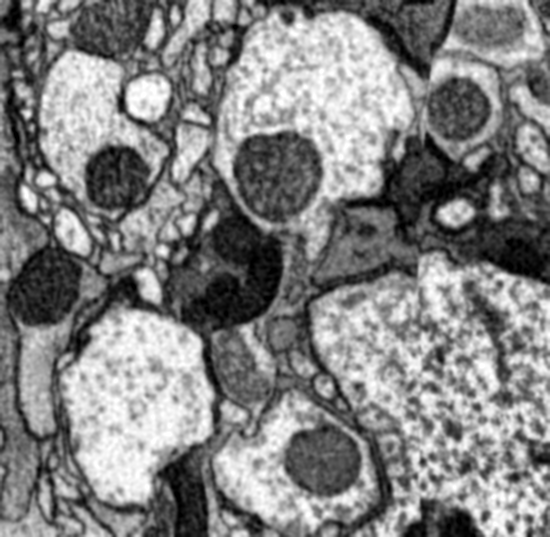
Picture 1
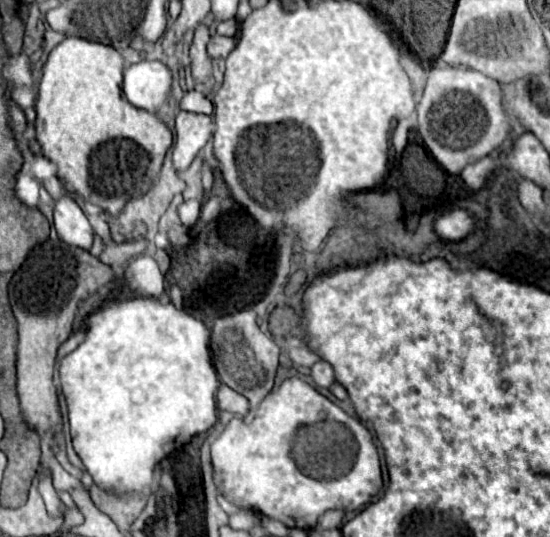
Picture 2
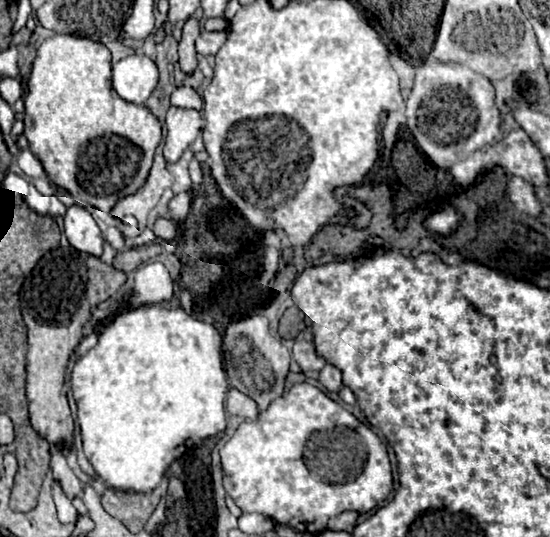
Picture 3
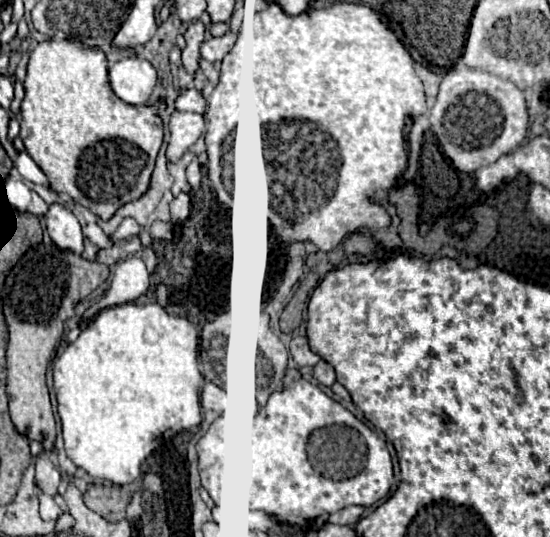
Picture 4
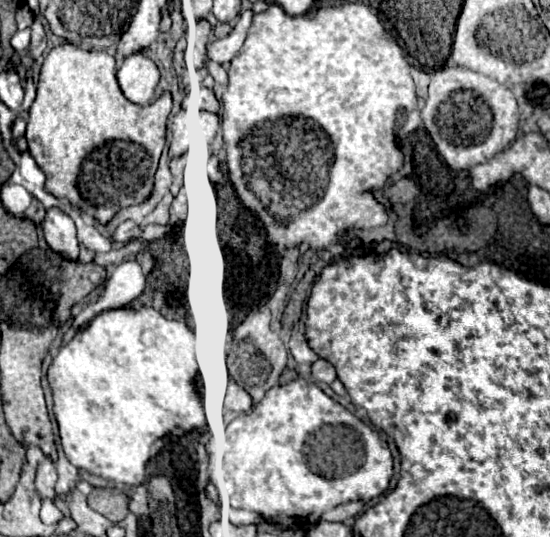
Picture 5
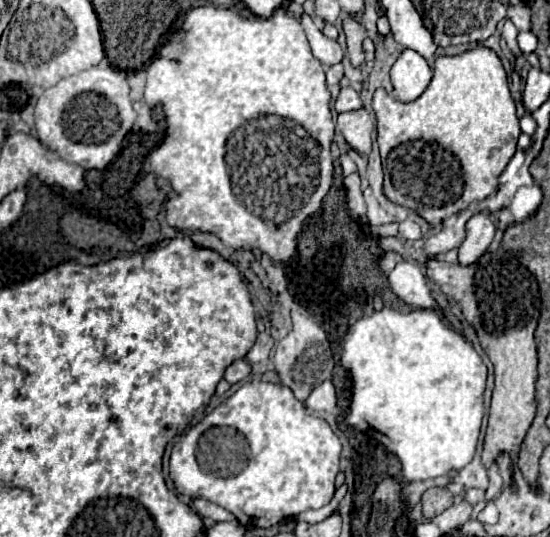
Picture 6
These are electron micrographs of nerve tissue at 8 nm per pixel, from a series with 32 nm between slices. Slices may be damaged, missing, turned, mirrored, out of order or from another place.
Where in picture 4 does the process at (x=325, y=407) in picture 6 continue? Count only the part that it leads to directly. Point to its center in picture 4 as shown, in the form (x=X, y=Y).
(x=214, y=399)

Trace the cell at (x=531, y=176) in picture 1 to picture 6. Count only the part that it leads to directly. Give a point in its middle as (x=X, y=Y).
(x=10, y=209)

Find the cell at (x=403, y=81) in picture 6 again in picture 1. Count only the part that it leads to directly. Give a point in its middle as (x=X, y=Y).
(x=147, y=98)

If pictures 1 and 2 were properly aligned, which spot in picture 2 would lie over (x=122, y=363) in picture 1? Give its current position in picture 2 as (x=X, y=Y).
(x=123, y=352)

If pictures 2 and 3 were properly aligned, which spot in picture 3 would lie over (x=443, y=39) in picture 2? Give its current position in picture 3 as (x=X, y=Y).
(x=432, y=34)

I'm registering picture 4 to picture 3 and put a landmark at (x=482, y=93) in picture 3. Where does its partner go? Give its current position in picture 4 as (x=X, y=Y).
(x=510, y=99)

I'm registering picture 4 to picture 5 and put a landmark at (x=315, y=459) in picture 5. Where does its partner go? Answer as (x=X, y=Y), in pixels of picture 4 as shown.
(x=321, y=461)

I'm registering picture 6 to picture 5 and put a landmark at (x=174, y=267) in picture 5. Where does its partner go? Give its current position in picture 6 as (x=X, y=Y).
(x=359, y=266)

